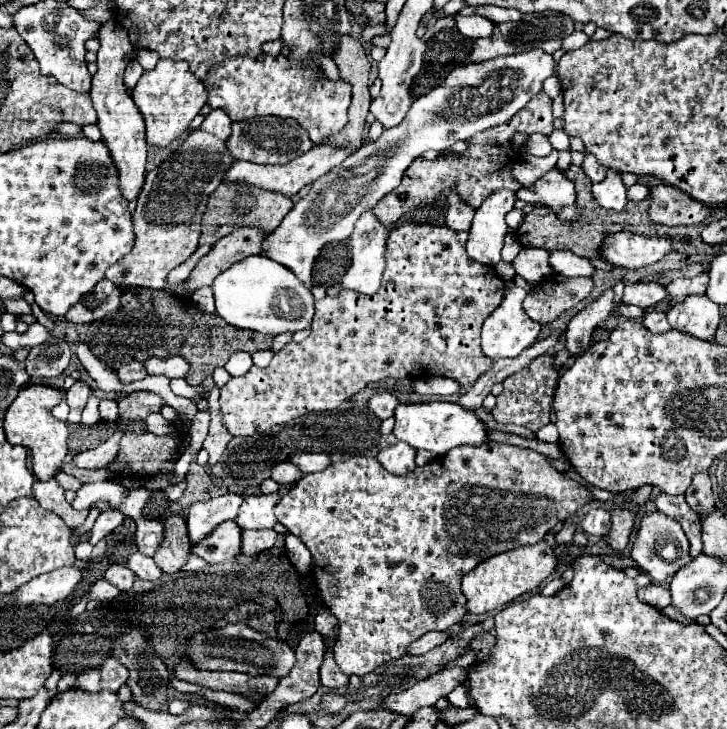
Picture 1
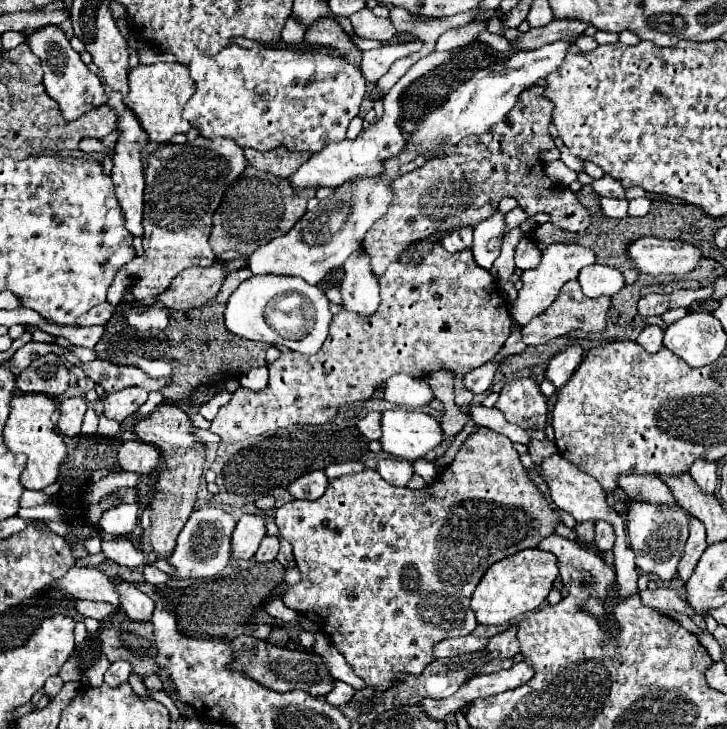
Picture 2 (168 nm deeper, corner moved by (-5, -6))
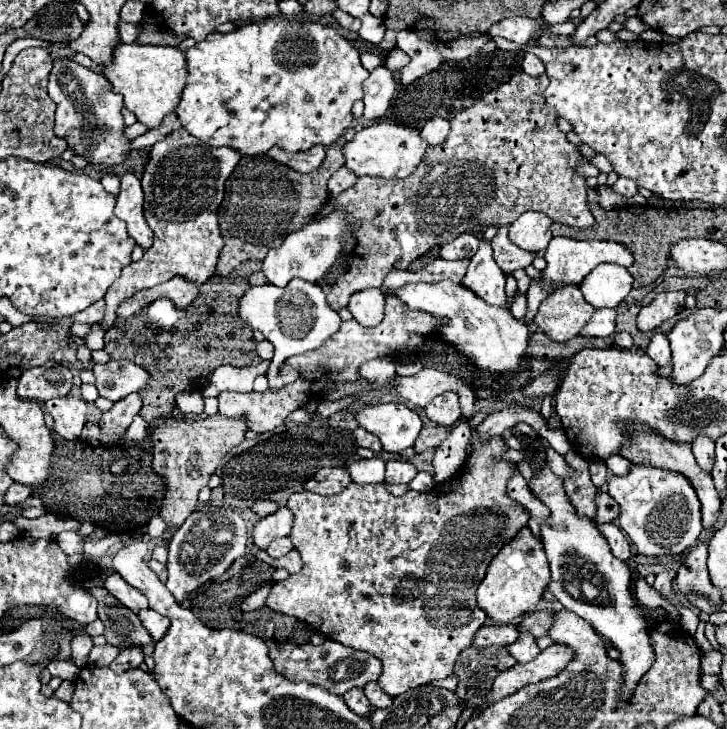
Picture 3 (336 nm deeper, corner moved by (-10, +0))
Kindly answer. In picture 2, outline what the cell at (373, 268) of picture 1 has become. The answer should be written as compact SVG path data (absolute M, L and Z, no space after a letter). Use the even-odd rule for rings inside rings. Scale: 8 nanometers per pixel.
M364 247L354 251L344 263L344 279L340 285L342 305L360 315L372 315L380 305L378 277L370 269L370 255Z

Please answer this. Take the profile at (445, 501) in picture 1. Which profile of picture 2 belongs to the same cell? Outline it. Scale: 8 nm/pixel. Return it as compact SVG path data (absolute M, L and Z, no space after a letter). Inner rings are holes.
M478 427L460 447L460 451L456 453L454 461L450 465L446 465L432 483L428 483L424 489L408 489L408 487L394 487L390 483L386 483L376 469L364 469L360 473L352 473L352 475L342 475L336 479L328 481L326 493L316 499L292 499L290 503L282 505L276 509L274 513L276 517L276 525L280 529L280 537L284 537L286 541L290 541L290 545L294 547L294 559L296 565L302 573L302 581L298 585L292 585L282 601L286 607L296 609L300 613L304 613L308 619L312 619L320 631L338 647L338 651L344 655L346 663L354 669L354 673L364 679L366 685L376 687L378 691L384 691L392 685L392 679L396 677L398 671L404 673L422 673L422 669L434 659L432 657L432 647L434 643L442 641L442 639L450 639L450 637L460 637L460 635L470 635L474 631L474 627L478 625L474 611L470 609L470 597L476 589L476 585L480 583L482 575L486 573L486 569L490 565L494 565L496 561L514 555L518 551L524 549L532 549L538 547L538 543L542 539L546 539L550 533L554 533L554 529L560 523L560 515L558 511L552 507L552 503L540 493L540 489L534 485L534 481L530 479L528 471L524 469L518 451L514 449L514 443L490 429Z

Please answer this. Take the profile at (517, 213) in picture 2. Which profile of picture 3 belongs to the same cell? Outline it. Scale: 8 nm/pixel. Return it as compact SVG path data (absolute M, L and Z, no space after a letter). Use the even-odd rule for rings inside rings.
M501 227L497 231L497 235L491 239L491 247L493 247L493 259L495 263L505 271L511 273L515 269L525 269L532 265L539 271L543 271L546 267L546 261L543 257L531 251L523 251L515 245L511 245L509 237L509 227ZM534 259L534 260L533 260Z

